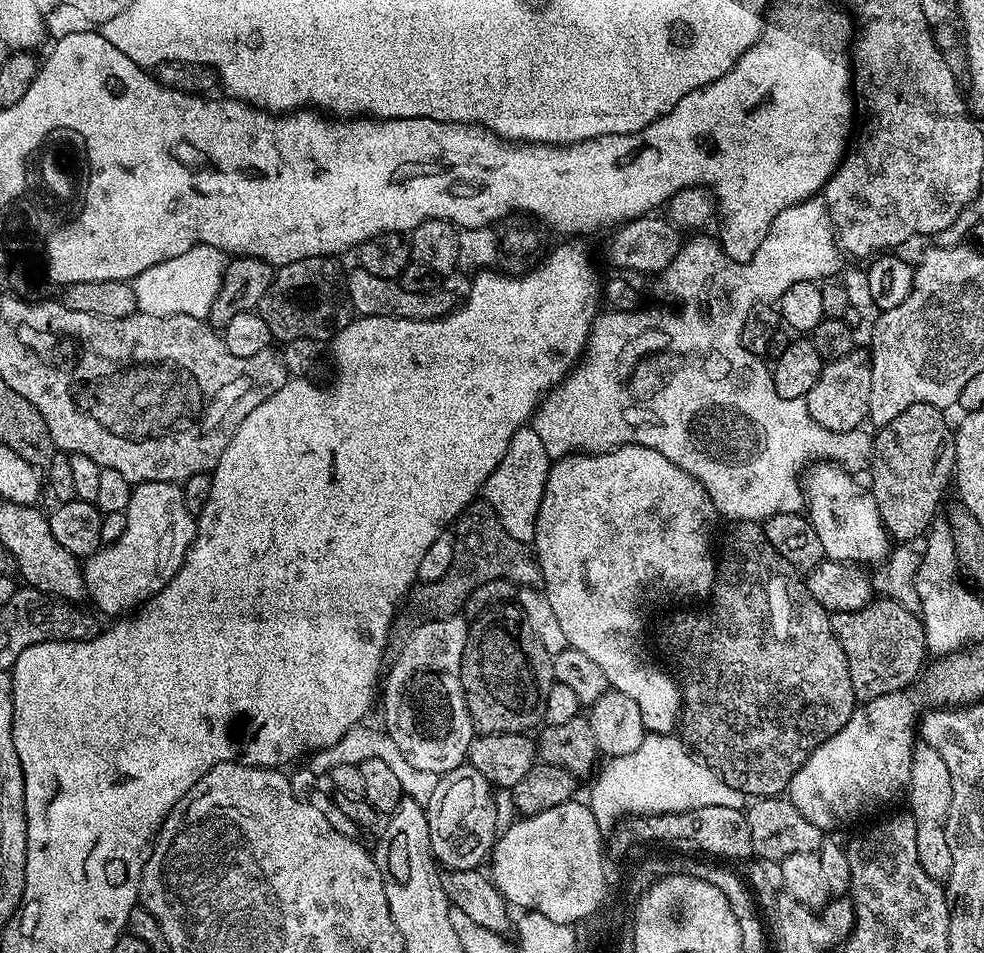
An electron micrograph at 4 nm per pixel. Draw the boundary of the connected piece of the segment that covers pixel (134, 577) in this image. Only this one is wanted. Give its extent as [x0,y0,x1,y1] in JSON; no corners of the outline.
[82,482,197,618]

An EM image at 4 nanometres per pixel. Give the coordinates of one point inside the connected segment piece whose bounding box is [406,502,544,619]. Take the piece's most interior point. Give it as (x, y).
(486, 552)

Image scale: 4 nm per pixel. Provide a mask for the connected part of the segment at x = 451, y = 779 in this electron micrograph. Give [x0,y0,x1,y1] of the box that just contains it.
[426,762,498,870]

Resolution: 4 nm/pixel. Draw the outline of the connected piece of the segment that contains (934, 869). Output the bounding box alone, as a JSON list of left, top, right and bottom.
[906,742,954,882]

